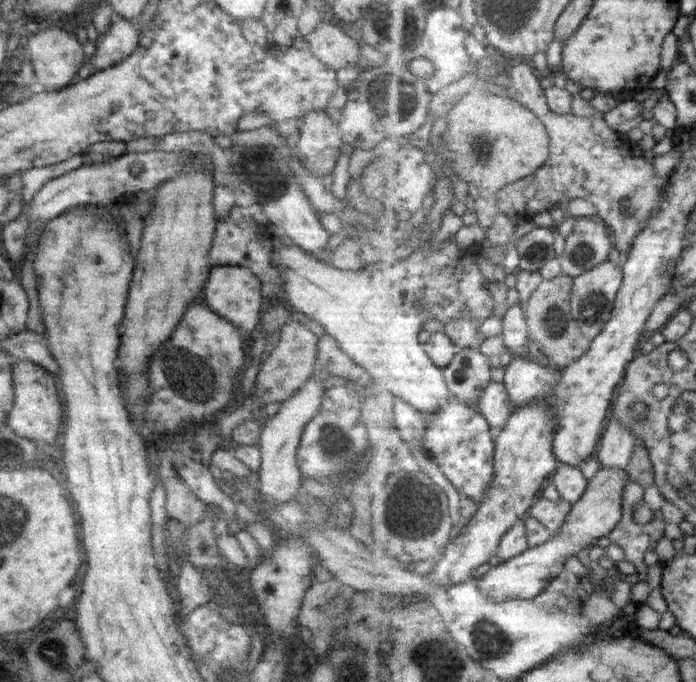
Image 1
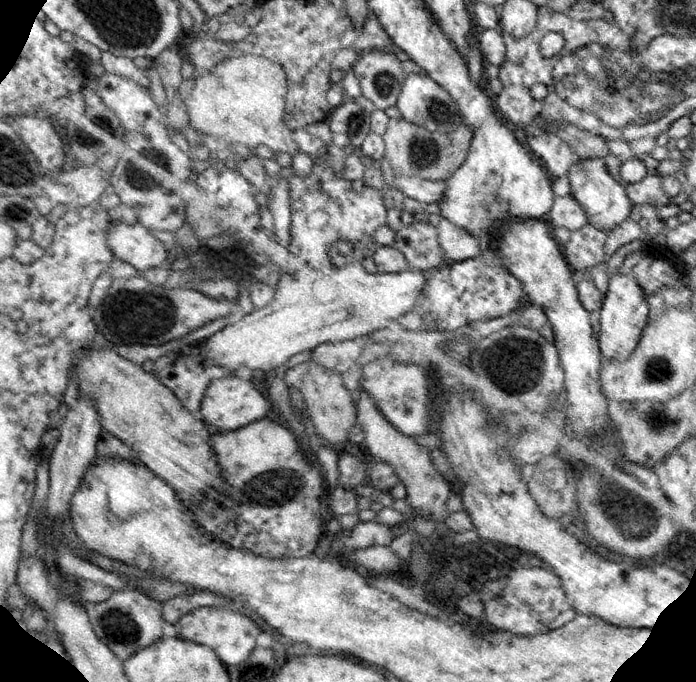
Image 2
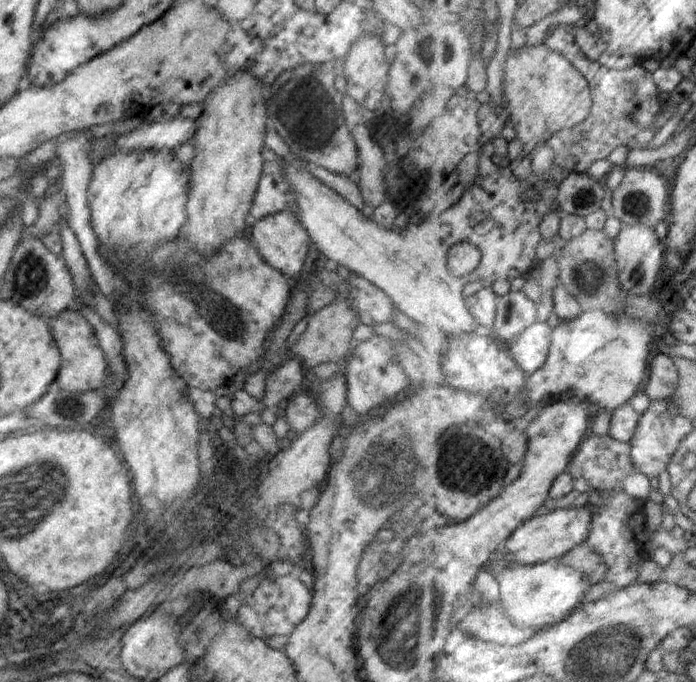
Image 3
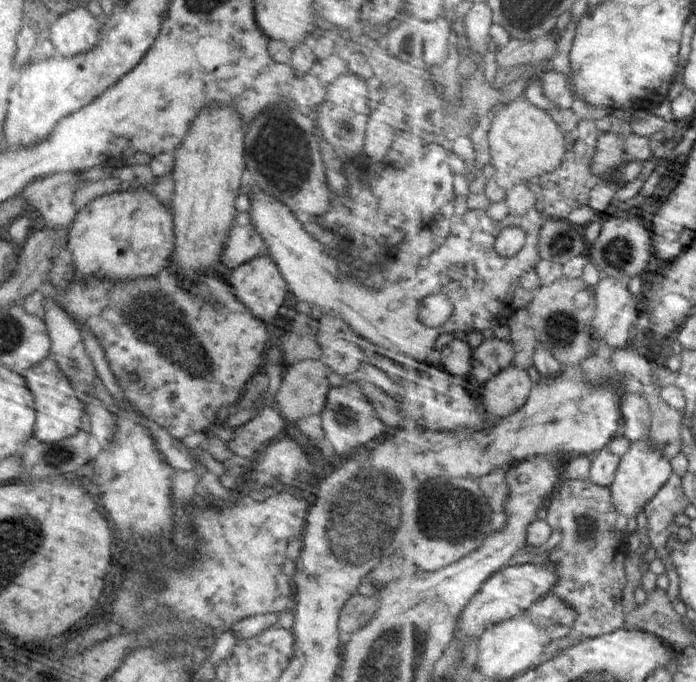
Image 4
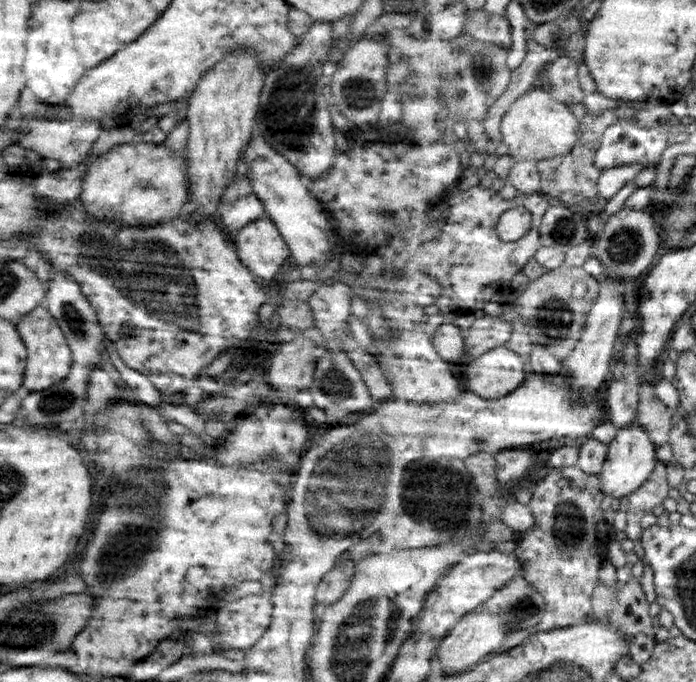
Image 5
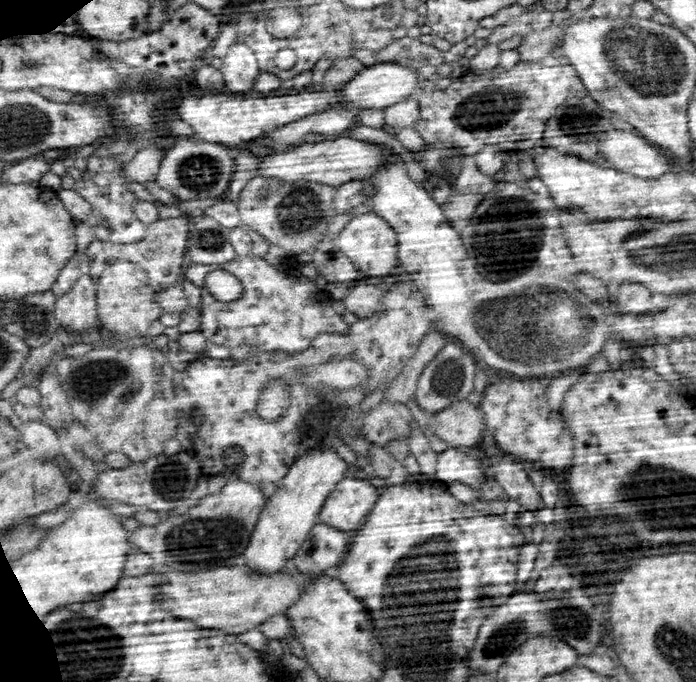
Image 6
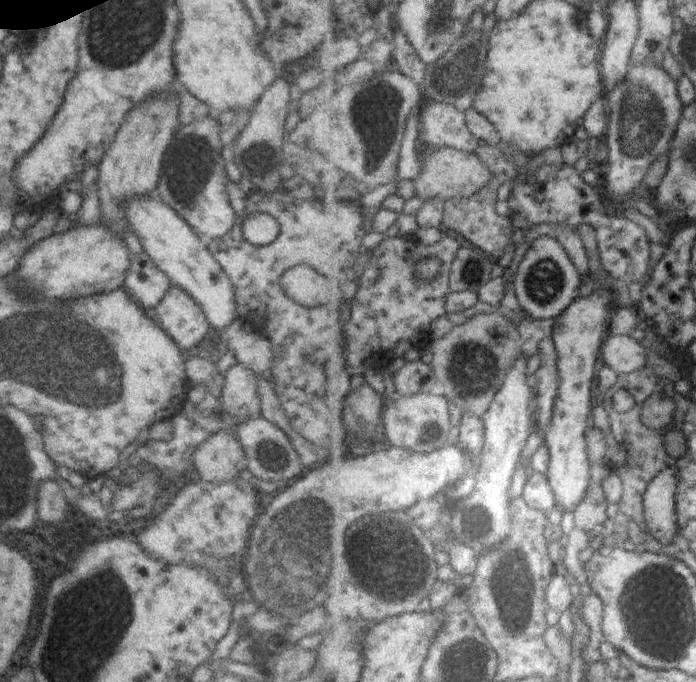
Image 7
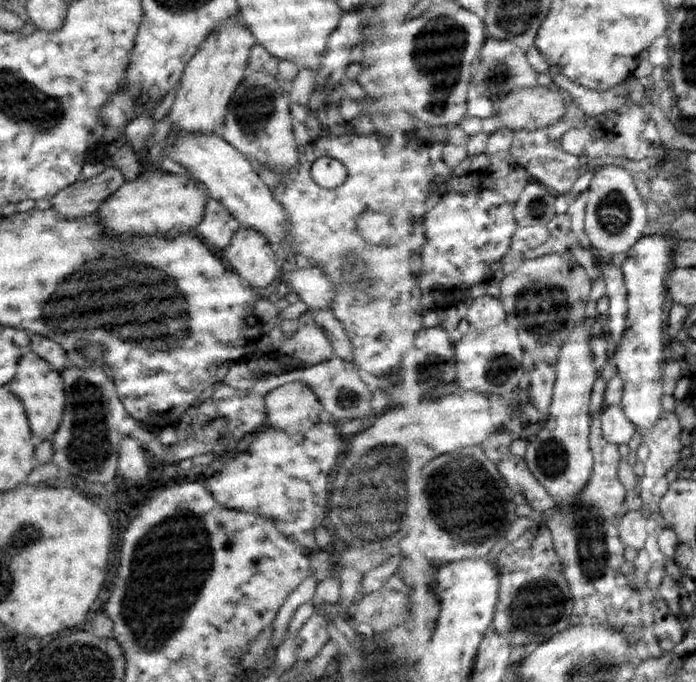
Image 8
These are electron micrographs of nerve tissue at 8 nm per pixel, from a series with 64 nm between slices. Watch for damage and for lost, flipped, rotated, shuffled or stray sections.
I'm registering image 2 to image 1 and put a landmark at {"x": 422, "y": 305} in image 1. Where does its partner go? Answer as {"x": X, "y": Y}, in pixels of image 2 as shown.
{"x": 341, "y": 249}

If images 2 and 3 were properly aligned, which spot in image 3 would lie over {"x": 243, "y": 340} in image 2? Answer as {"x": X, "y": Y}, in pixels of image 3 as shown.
{"x": 341, "y": 220}

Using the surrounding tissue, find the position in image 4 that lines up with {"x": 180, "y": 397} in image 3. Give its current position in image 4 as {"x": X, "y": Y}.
{"x": 159, "y": 447}

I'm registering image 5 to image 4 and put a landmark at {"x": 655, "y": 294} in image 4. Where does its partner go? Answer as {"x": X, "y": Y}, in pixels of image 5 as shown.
{"x": 655, "y": 290}

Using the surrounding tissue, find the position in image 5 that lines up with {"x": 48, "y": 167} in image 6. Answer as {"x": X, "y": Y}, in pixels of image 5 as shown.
{"x": 694, "y": 111}

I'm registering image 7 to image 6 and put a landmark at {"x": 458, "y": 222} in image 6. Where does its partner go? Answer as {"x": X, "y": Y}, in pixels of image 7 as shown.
{"x": 415, "y": 513}

